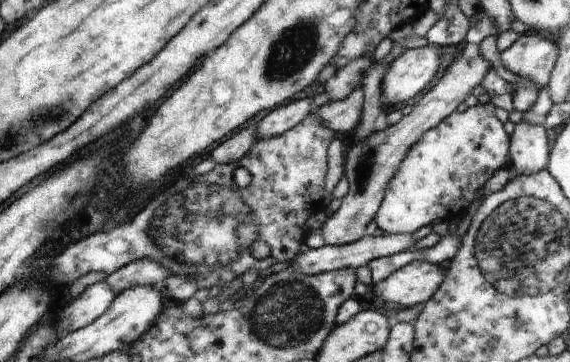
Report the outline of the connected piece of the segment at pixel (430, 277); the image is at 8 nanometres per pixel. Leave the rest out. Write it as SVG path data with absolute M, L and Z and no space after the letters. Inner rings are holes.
M411 261L397 272L388 276L383 282L371 286L378 301L397 302L399 306L411 308L415 304L423 304L441 288L446 280L443 265L427 261Z

